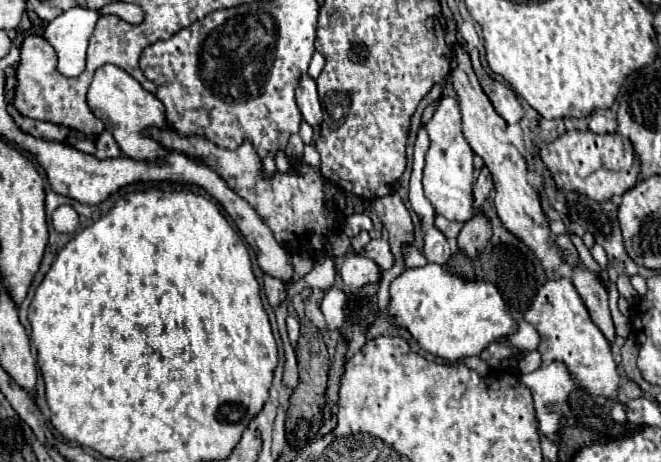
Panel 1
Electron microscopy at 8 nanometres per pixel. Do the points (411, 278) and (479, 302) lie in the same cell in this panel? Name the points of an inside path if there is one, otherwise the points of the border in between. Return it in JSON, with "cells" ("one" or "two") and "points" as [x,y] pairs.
{"cells":"one","points":[[434,291],[451,304]]}

